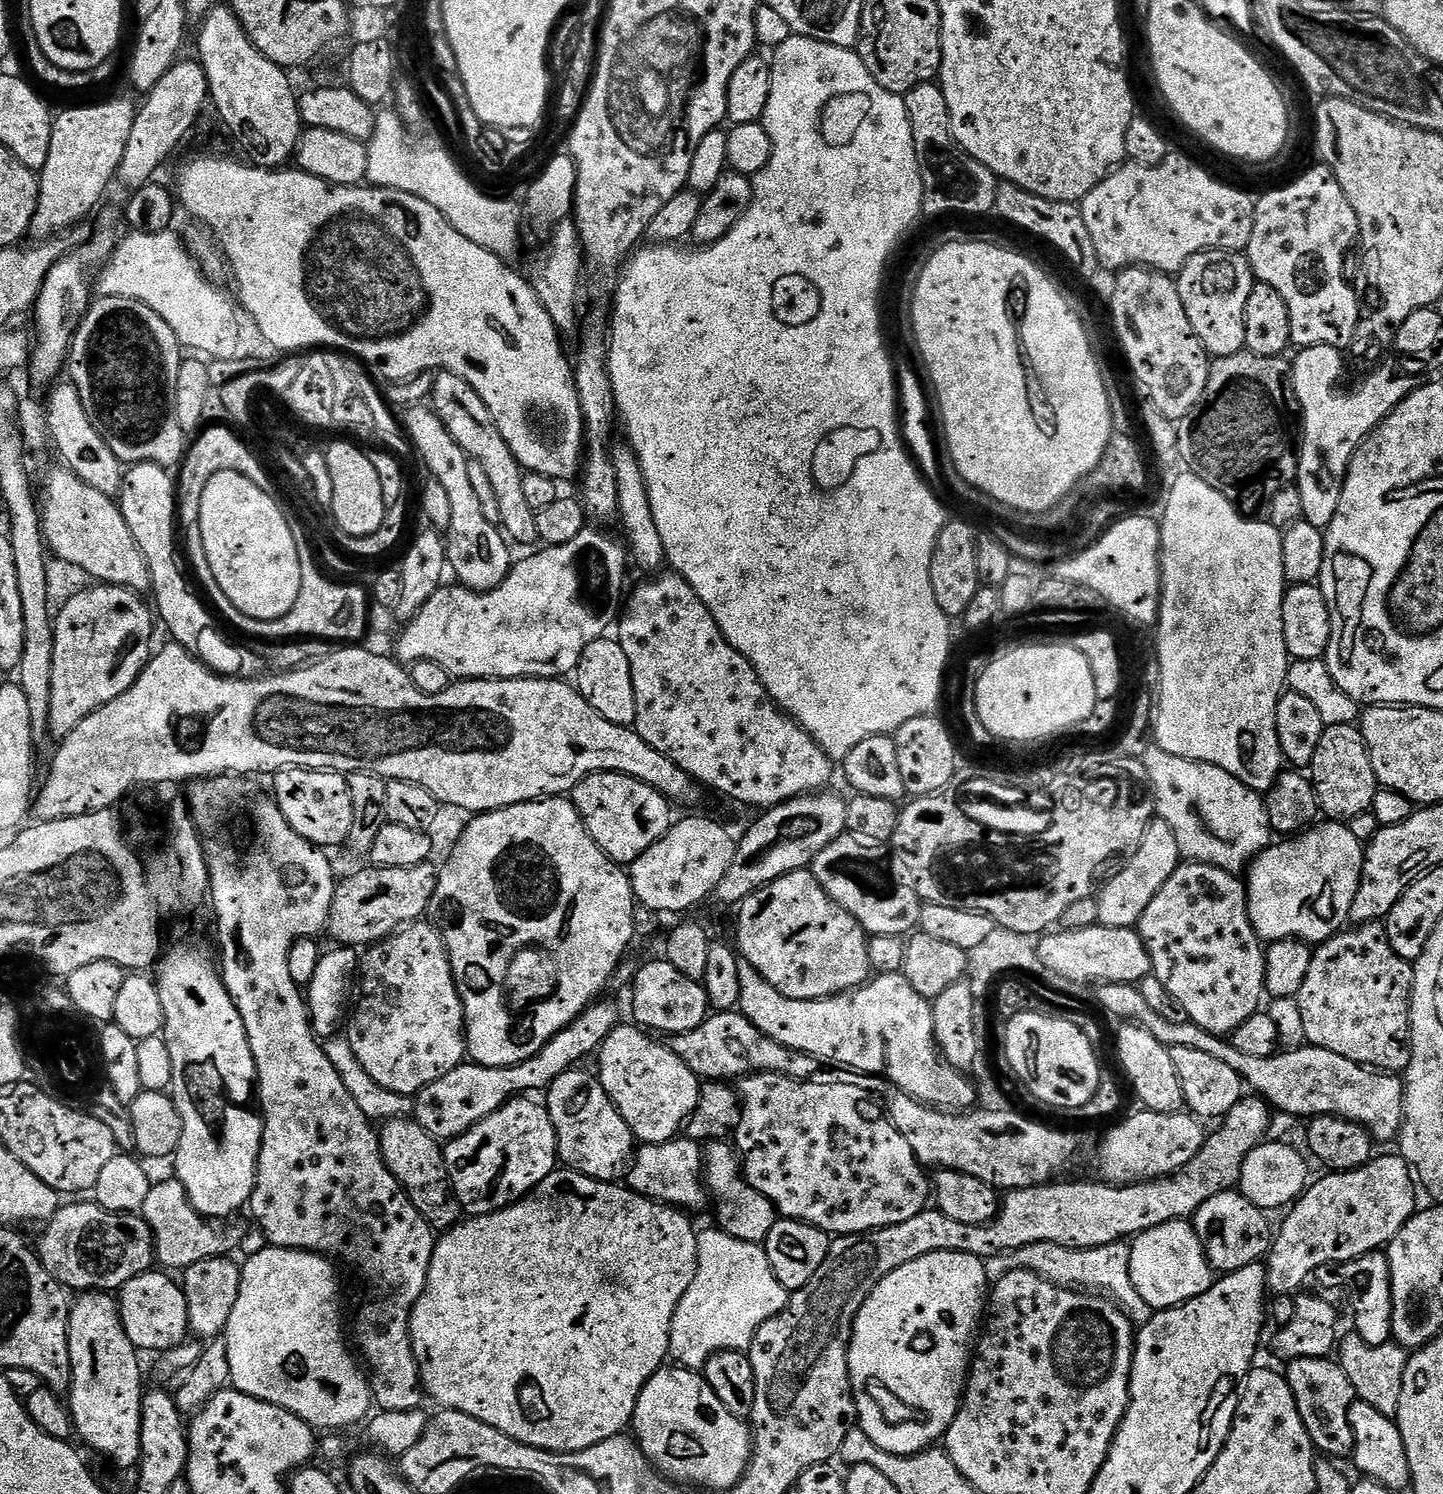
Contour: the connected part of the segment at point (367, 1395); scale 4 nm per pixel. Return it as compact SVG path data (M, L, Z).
M264 1246L261 1252L243 1261L238 1302L234 1302L230 1322L222 1337L230 1354L231 1387L242 1394L258 1398L263 1404L273 1404L302 1418L302 1422L314 1430L344 1430L340 1428L358 1423L374 1408L367 1375L362 1371L350 1344L348 1349L344 1341L340 1280L336 1277L335 1267L337 1265L329 1257L320 1256L317 1252Z

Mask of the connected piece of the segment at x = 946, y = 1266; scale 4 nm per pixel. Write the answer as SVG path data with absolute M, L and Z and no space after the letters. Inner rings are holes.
M935 1252L906 1266L898 1266L866 1298L862 1310L852 1327L852 1341L848 1347L848 1373L853 1389L860 1390L875 1382L883 1384L889 1397L904 1396L905 1409L913 1413L928 1412L932 1424L928 1428L912 1428L912 1436L896 1432L900 1444L892 1448L895 1456L917 1456L947 1437L948 1427L954 1422L964 1399L968 1374L974 1355L974 1345L986 1316L986 1301L990 1296L990 1281L984 1269L984 1260L979 1256L958 1254L957 1252Z

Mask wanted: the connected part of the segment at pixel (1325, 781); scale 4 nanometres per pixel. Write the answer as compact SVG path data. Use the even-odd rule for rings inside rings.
M1356 724L1325 727L1322 742L1318 742L1318 751L1314 753L1310 779L1321 813L1329 821L1347 822L1371 809L1378 785L1364 735Z

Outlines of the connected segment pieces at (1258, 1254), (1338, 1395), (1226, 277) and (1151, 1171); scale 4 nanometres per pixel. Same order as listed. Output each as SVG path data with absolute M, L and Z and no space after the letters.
M1240 1190L1223 1192L1202 1206L1194 1217L1198 1238L1217 1273L1237 1272L1267 1257L1274 1239L1274 1228L1268 1225L1266 1212L1248 1201Z
M1302 1358L1291 1361L1287 1368L1288 1385L1294 1390L1294 1402L1298 1402L1298 1414L1302 1414L1312 1447L1328 1458L1351 1457L1356 1450L1356 1438L1350 1426L1350 1406L1358 1397L1342 1365L1332 1358Z
M1219 250L1194 254L1178 274L1176 289L1182 298L1182 306L1186 306L1186 318L1190 318L1190 326L1194 326L1194 334L1209 357L1233 356L1245 351L1244 315L1253 283L1247 255Z
M1139 1110L1129 1120L1116 1124L1104 1136L1100 1144L1100 1172L1103 1183L1106 1184L1140 1184L1144 1180L1158 1180L1162 1176L1170 1176L1179 1168L1185 1168L1190 1161L1202 1150L1206 1139L1205 1125L1197 1117L1187 1111L1171 1112L1149 1112Z

